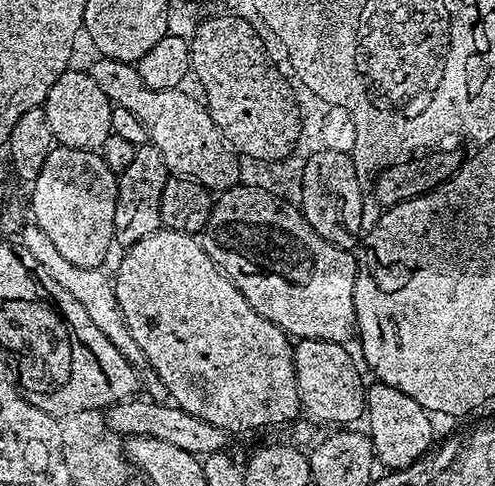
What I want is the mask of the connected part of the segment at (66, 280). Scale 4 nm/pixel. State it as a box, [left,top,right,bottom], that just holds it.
[21,223,147,365]

